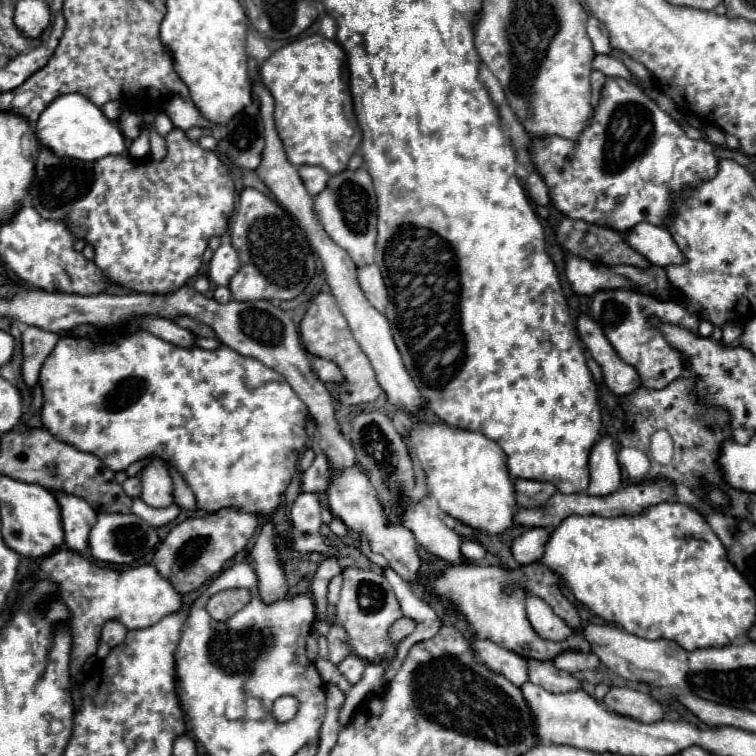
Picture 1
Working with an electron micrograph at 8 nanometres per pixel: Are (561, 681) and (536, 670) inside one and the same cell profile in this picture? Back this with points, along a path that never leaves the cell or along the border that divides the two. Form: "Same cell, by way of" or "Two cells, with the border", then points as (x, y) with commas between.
Same cell, by way of (548, 679)

